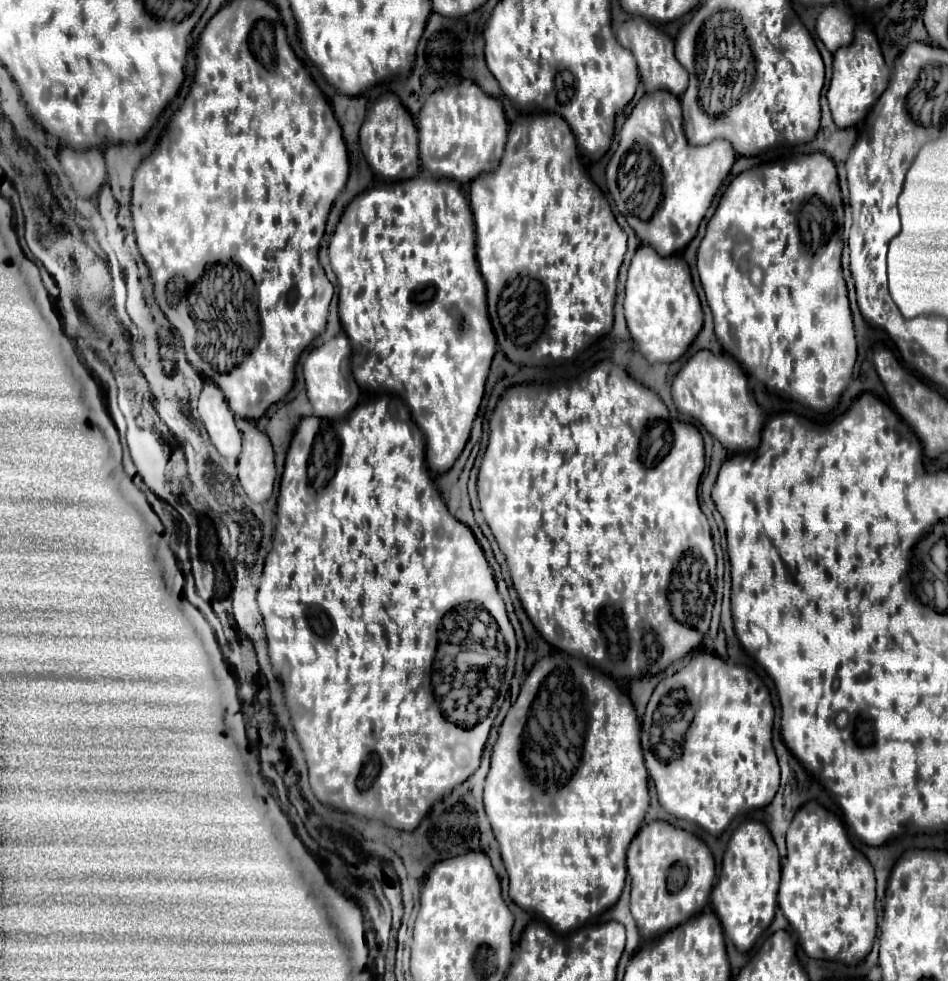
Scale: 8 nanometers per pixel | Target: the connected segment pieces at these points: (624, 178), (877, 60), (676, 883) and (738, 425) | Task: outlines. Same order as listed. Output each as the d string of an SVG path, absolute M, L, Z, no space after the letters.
M656 91L642 97L622 125L620 147L606 169L606 185L638 239L668 257L680 253L694 239L734 161L736 153L726 139L704 147L688 145L682 135L679 98L668 91Z
M860 25L856 29L856 37L854 37L852 45L840 47L834 53L834 73L832 73L832 81L830 81L826 99L828 99L836 127L848 129L848 127L858 125L868 115L868 111L872 109L876 99L884 93L884 89L888 87L888 81L890 81L890 69L884 63L880 45L878 45L874 33L868 27Z
M652 821L638 831L628 847L628 875L632 883L630 911L638 931L644 939L656 939L702 911L716 873L714 857L704 841L666 821Z
M698 351L694 357L690 357L672 381L672 399L682 415L698 419L730 455L746 453L760 445L764 417L758 403L752 399L746 373L730 355Z

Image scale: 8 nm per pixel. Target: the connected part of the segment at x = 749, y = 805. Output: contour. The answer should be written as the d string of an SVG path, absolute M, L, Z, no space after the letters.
M696 651L696 653L692 655L692 661L690 661L682 671L678 671L678 673L672 675L672 677L666 677L666 679L662 679L662 681L658 683L647 704L645 714L642 718L642 727L653 725L653 713L660 705L660 700L669 693L670 695L668 695L668 697L670 697L676 705L670 705L670 707L668 707L668 705L662 705L662 707L656 711L656 727L652 727L652 745L654 745L654 749L656 749L656 755L658 755L662 761L670 761L670 759L674 759L674 757L676 757L676 747L682 745L682 739L684 739L686 729L688 729L688 737L686 737L686 743L684 743L684 747L682 747L682 757L680 757L680 759L676 759L676 761L672 761L672 763L660 763L660 759L656 759L652 745L646 741L646 735L644 735L644 759L646 759L648 773L650 773L650 777L652 777L654 783L656 783L658 801L660 801L660 805L664 807L666 813L674 815L676 819L684 819L684 821L698 823L706 833L718 837L718 835L722 835L722 831L730 825L730 821L732 821L736 815L742 815L742 813L746 813L746 811L750 811L750 809L762 809L762 807L766 807L766 805L774 799L774 795L776 795L776 791L778 791L781 773L780 767L778 767L778 759L776 759L776 755L774 755L774 747L772 743L774 707L771 702L769 691L763 684L762 680L758 678L754 672L746 671L744 667L734 665L734 663L726 663L726 661L722 661L720 657L716 657L716 655L712 655L712 653Z

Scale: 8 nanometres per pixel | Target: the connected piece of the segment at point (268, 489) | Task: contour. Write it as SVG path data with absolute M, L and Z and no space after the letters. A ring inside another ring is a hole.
M236 419L242 433L242 453L238 459L238 479L248 499L264 503L272 495L276 467L270 439L256 429L252 421Z

